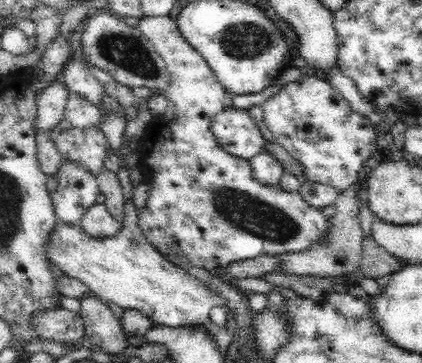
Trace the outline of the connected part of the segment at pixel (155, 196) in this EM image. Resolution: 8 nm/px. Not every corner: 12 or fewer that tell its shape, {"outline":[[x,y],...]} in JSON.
{"outline":[[169,16],[139,167],[150,244],[215,271],[327,243],[331,217],[210,131],[233,94]]}

